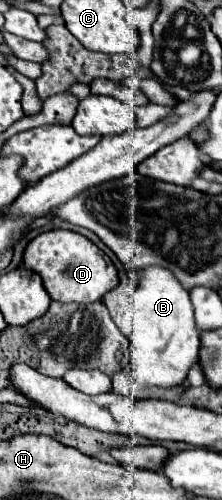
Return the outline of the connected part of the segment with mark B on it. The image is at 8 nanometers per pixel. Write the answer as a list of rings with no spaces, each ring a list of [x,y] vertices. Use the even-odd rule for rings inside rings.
[[[151,265],[143,269],[135,289],[135,301],[131,301],[131,363],[135,383],[139,387],[159,385],[171,387],[183,383],[187,371],[199,355],[199,331],[193,319],[193,305],[189,291],[179,285],[169,269]]]

